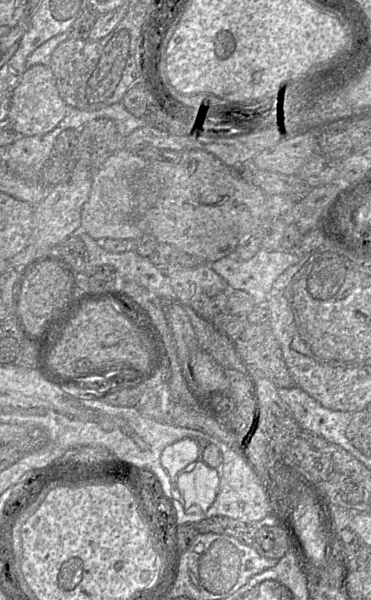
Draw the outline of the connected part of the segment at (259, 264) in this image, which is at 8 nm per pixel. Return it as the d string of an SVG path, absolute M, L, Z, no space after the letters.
M261 247L249 260L226 256L209 265L227 282L230 290L247 292L257 305L265 304L276 279L300 260L299 253Z

